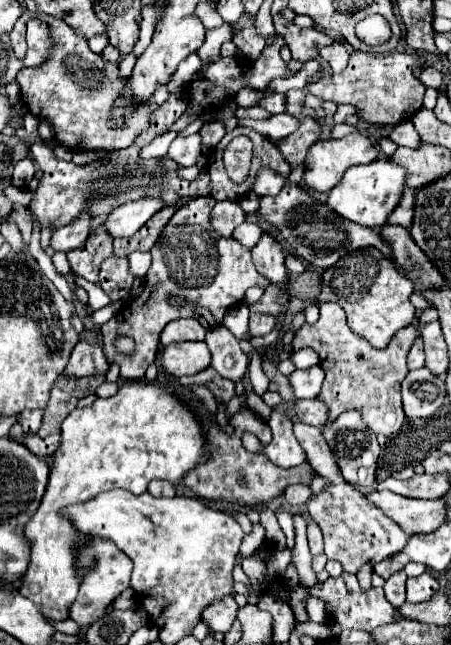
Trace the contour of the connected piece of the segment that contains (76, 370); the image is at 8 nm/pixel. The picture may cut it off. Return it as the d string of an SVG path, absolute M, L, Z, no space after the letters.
M79 342L71 354L65 374L93 376L93 374L105 374L107 370L109 370L109 362L105 360L103 350L99 346L89 344L89 342Z

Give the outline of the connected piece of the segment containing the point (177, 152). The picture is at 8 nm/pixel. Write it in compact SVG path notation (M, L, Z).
M191 134L187 138L175 138L169 146L169 156L179 166L193 166L201 156L201 140L199 134Z

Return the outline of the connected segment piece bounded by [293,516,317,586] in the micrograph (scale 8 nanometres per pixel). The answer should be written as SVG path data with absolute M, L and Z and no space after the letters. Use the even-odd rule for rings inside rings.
M293 516L295 520L295 548L293 548L293 562L297 566L299 578L305 584L317 584L317 576L311 570L311 554L309 554L309 546L307 546L307 536L305 536L305 528L307 522L301 516Z

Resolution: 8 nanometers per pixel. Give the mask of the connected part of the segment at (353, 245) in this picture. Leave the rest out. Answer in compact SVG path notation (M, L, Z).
M289 180L285 182L281 194L277 194L275 198L271 196L263 198L263 210L259 210L259 214L281 232L287 246L295 250L299 258L307 260L307 264L317 266L321 270L327 270L327 266L333 266L345 254L369 246L381 250L389 260L393 260L389 244L383 240L383 236L377 230L367 226L357 226L355 222L345 222L345 218L337 218L333 210L329 210L325 204L319 204L315 196L311 196L299 184L293 184Z

